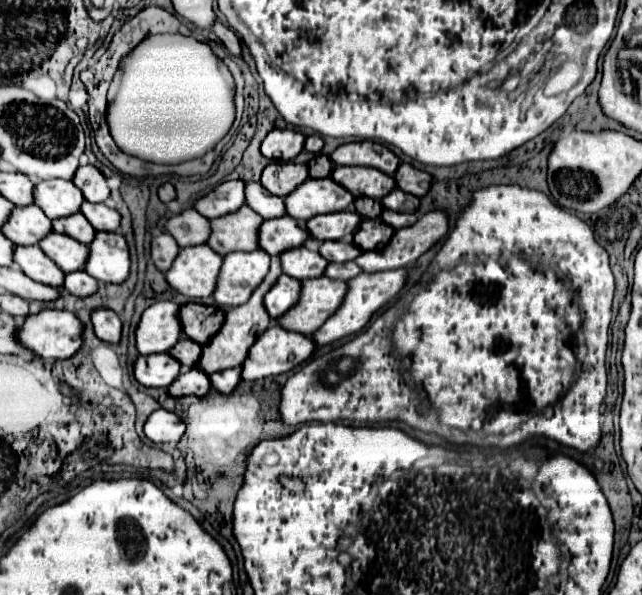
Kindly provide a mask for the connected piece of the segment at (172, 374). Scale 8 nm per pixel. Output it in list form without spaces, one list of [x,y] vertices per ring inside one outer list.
[[[169,354],[139,356],[135,362],[135,378],[143,386],[169,386],[181,372],[181,362]]]

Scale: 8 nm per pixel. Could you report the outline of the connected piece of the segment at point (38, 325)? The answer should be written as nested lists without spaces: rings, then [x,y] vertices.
[[[45,308],[25,318],[19,340],[39,358],[63,360],[75,356],[83,346],[83,324],[73,312]]]

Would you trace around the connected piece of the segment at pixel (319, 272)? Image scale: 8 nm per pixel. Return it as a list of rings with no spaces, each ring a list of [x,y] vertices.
[[[301,246],[299,250],[289,250],[281,254],[281,264],[283,264],[285,274],[305,280],[305,278],[323,276],[329,262],[317,250],[309,250]]]

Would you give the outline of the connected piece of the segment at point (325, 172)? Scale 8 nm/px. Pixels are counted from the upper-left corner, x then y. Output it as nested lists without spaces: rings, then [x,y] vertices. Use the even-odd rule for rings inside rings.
[[[319,154],[309,162],[309,176],[311,178],[327,178],[327,176],[331,176],[331,170],[333,170],[333,162],[325,154]]]

